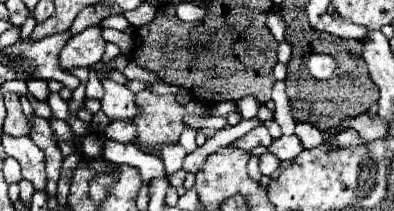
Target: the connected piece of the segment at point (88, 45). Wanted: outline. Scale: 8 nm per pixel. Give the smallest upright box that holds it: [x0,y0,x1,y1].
[59,26,107,72]

